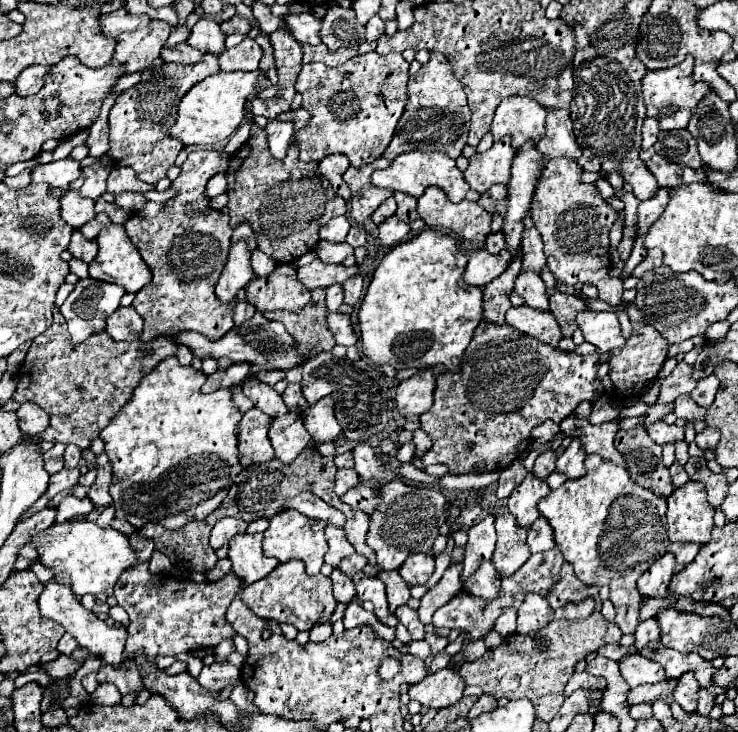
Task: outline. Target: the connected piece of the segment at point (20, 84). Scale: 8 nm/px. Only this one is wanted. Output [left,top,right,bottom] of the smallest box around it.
[16,66,48,96]

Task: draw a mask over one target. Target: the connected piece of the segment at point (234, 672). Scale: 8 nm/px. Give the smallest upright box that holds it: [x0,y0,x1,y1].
[198,662,240,690]

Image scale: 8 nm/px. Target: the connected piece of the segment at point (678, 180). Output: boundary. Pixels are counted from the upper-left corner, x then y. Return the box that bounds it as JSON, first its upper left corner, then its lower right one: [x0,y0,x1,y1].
[640,148,706,188]

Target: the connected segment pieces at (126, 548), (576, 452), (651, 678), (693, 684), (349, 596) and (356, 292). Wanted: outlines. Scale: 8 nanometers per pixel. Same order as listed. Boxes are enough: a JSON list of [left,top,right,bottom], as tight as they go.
[[30,520,136,596],[556,438,586,478],[620,654,668,686],[674,672,698,712],[330,568,356,604],[342,274,364,306]]

